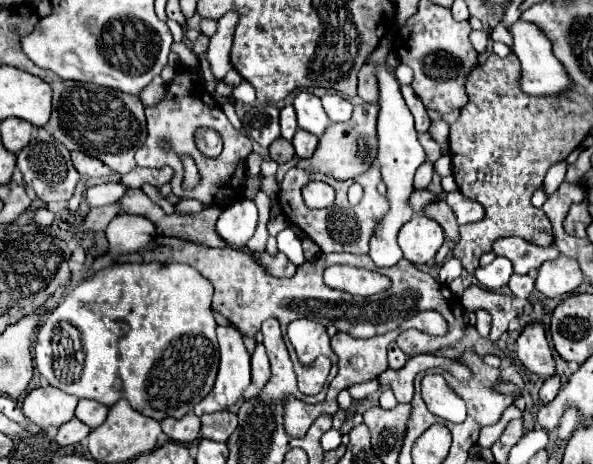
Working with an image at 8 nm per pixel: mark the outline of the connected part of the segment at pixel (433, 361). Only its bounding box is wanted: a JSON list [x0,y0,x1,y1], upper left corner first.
[379,354,471,402]

